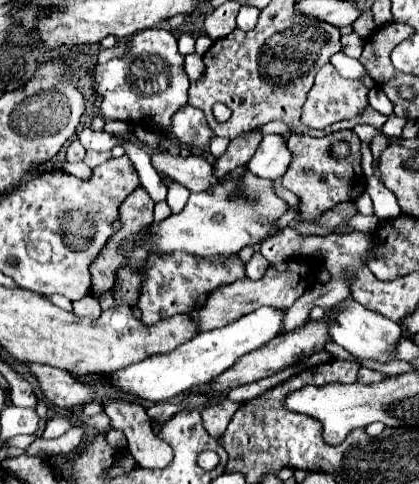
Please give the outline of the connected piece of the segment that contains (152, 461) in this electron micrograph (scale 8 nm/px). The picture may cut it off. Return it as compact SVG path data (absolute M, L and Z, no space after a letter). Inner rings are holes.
M107 400L105 412L111 418L111 426L125 432L127 448L137 464L143 468L165 468L171 464L173 450L153 432L143 406L125 400Z

